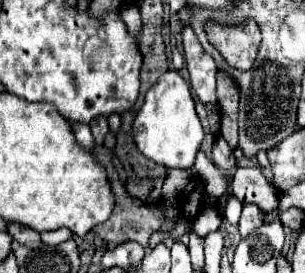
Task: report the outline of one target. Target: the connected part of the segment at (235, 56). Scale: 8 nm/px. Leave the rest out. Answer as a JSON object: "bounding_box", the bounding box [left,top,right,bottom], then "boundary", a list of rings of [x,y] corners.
{"bounding_box":[206,20,260,68],"boundary":[[[214,20],[206,22],[210,44],[224,56],[224,60],[238,68],[252,68],[260,48],[260,28],[252,20],[242,20],[236,26],[222,26]]]}

